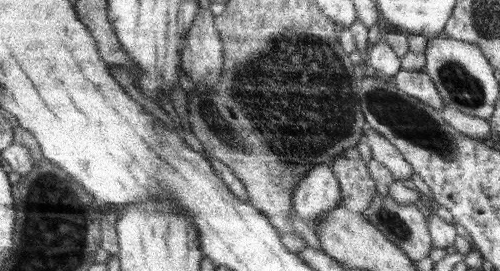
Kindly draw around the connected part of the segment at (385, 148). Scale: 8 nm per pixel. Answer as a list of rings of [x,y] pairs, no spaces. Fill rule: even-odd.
[[[368,126],[366,136],[368,145],[371,148],[372,159],[378,160],[383,166],[386,166],[394,174],[396,181],[403,183],[410,180],[414,171],[400,153],[400,149],[375,128]]]

